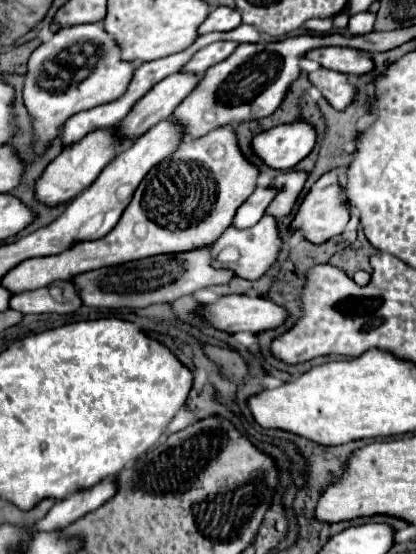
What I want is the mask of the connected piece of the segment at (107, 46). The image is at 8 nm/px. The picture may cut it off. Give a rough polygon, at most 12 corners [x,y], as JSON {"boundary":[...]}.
{"boundary":[[101,22],[57,30],[27,62],[43,154],[73,114],[117,100],[131,62]]}

